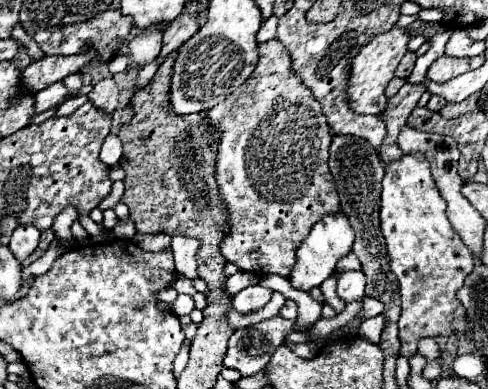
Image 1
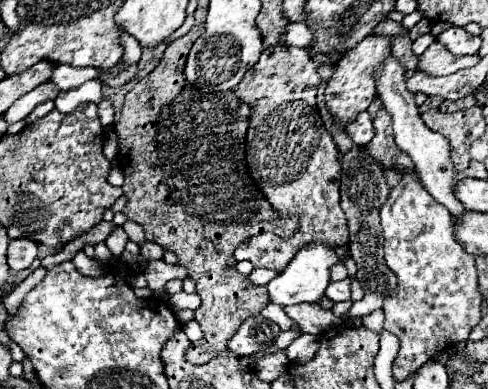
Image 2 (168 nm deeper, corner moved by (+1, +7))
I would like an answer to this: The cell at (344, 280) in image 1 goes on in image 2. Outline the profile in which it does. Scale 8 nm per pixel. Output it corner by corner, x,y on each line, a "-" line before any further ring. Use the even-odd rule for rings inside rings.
349,278
347,280
341,280
341,282
329,282
327,290
325,290
325,296
333,302
343,302
343,300
349,300
351,298
351,288
349,288

